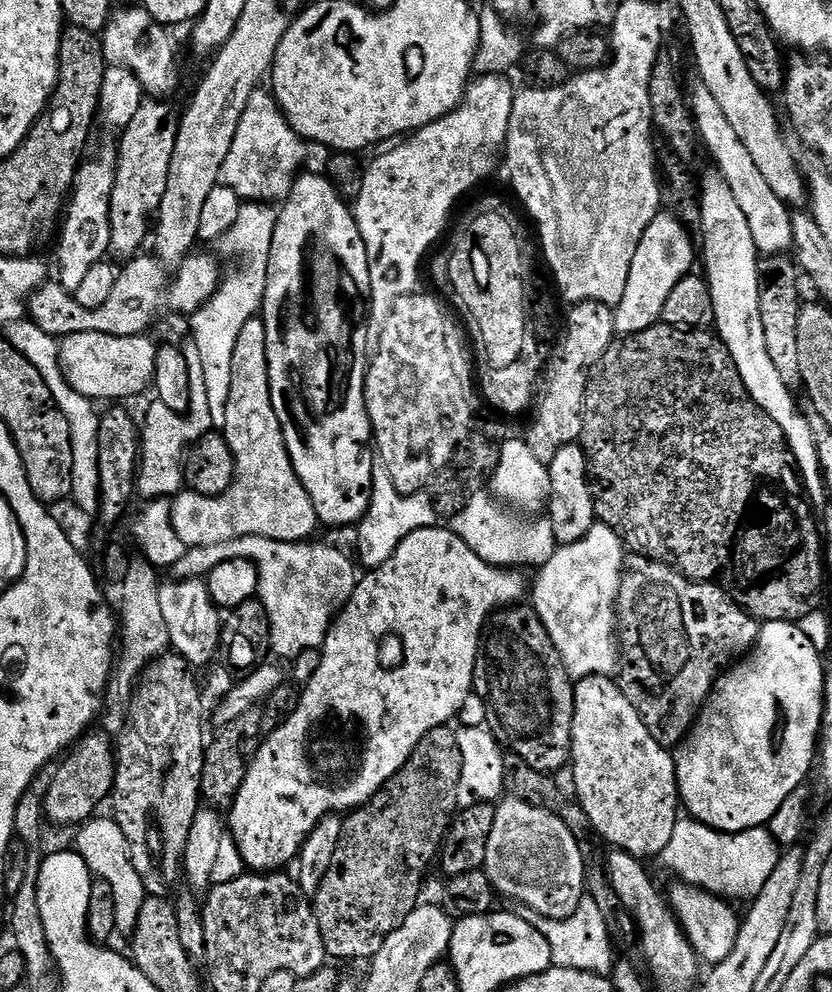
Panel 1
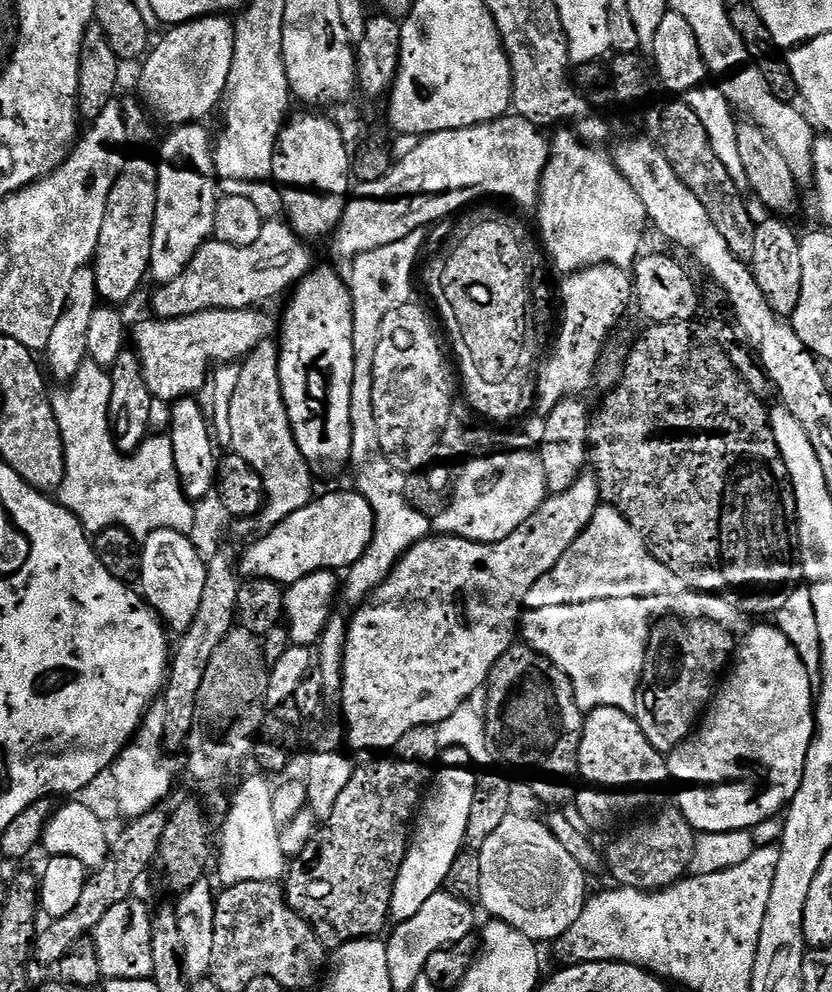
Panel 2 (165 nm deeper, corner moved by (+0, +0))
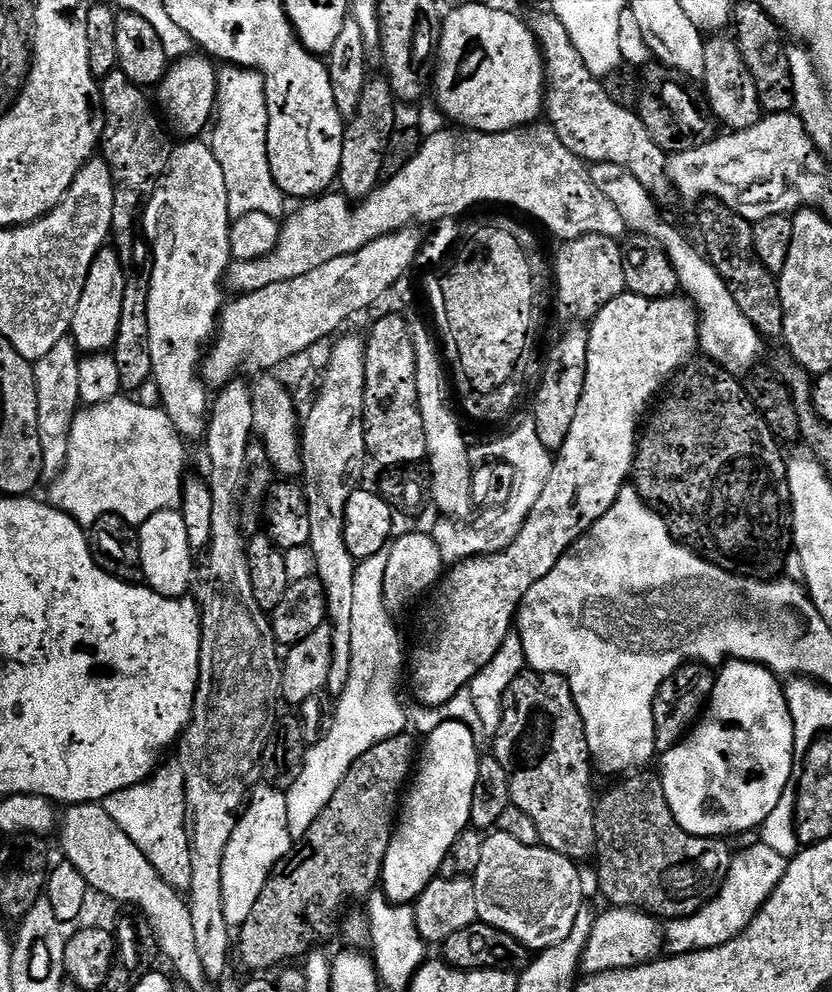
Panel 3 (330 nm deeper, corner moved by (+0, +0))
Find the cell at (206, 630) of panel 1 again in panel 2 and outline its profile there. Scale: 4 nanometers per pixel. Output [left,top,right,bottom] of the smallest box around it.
[138,528,207,634]

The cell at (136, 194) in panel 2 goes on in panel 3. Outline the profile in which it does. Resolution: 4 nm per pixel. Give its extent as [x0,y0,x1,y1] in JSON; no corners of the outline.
[70,246,126,353]

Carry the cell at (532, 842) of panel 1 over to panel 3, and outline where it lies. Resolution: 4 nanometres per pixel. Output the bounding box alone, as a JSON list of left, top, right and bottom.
[471,830,586,950]

